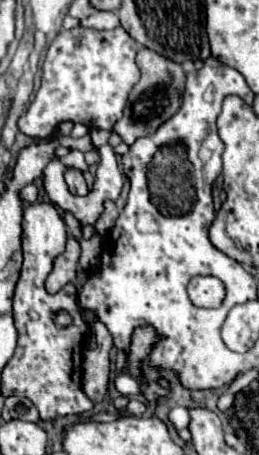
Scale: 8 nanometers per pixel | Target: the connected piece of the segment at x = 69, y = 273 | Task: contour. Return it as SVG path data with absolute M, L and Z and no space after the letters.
M69 236L67 238L67 250L59 256L59 260L55 260L55 266L53 266L53 272L49 274L45 286L47 286L47 292L55 294L59 292L65 284L69 284L73 278L75 278L75 270L77 270L77 262L79 262L79 242Z

